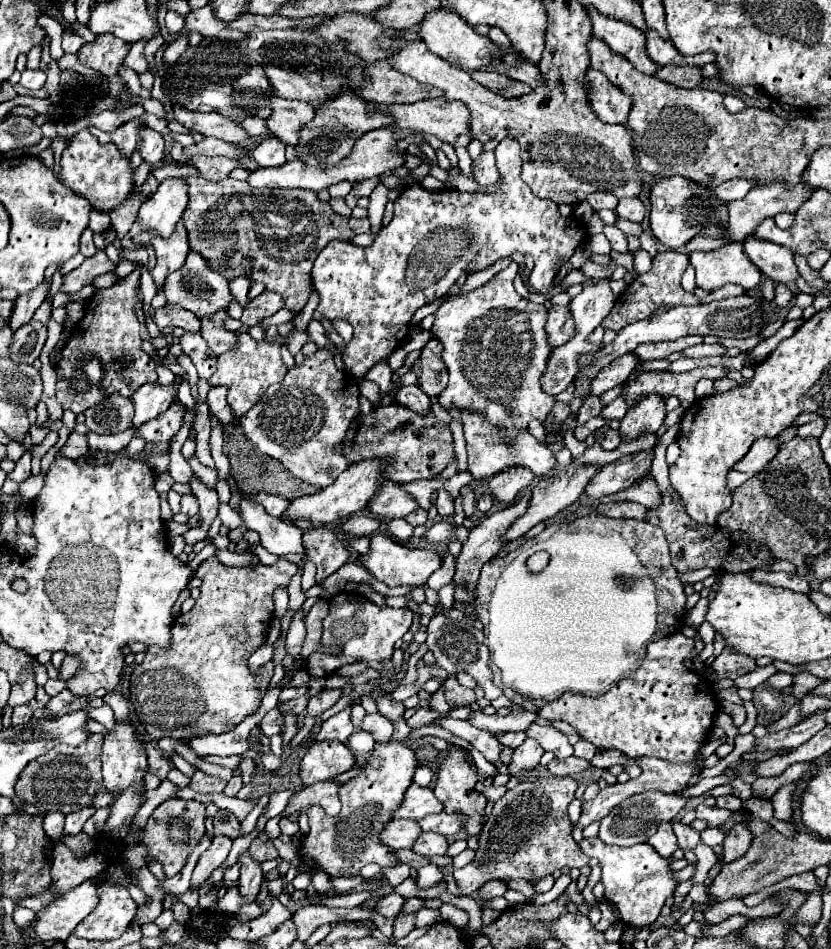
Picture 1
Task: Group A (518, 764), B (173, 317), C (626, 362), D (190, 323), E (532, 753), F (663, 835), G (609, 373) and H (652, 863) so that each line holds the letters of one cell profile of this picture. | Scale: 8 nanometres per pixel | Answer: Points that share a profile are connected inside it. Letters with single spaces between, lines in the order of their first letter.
A E
B D
C G
F
H

